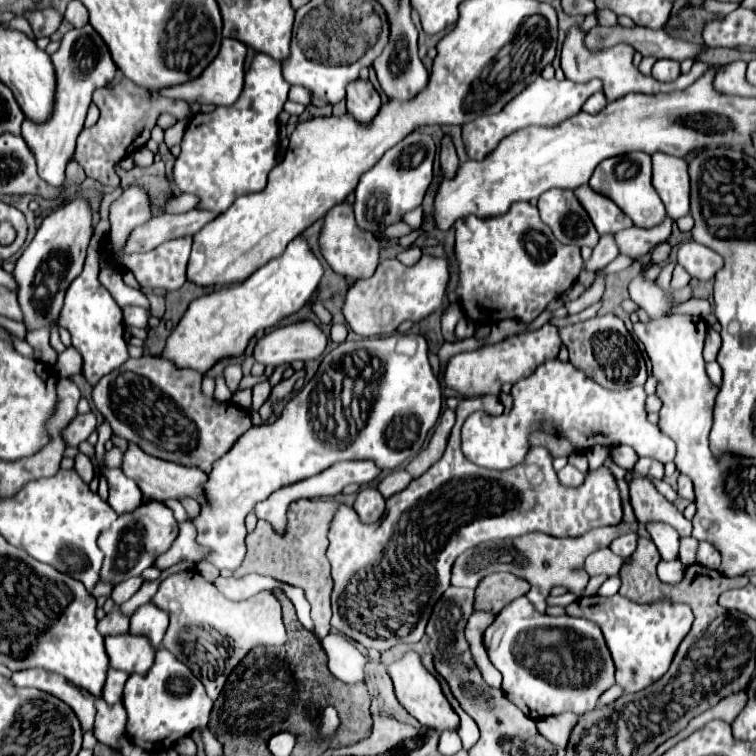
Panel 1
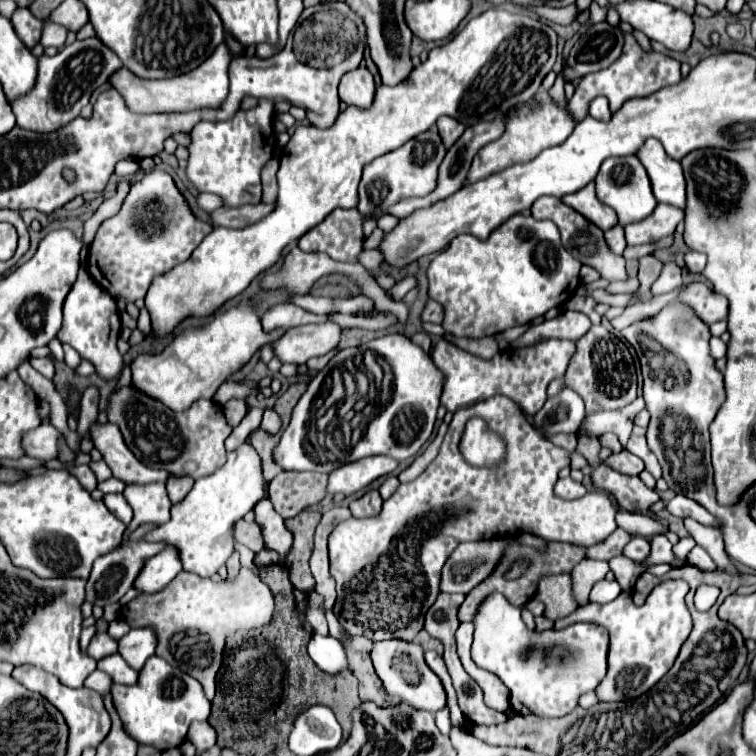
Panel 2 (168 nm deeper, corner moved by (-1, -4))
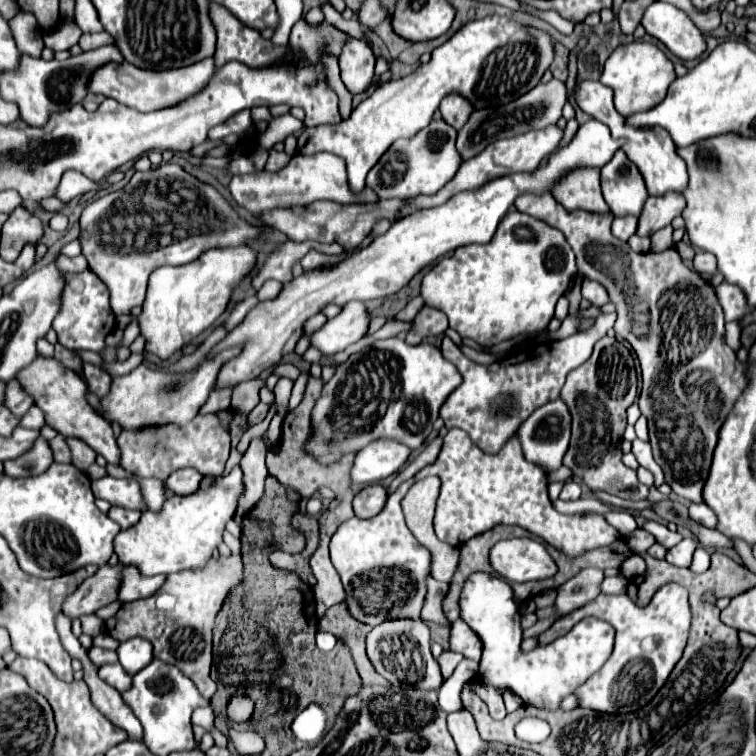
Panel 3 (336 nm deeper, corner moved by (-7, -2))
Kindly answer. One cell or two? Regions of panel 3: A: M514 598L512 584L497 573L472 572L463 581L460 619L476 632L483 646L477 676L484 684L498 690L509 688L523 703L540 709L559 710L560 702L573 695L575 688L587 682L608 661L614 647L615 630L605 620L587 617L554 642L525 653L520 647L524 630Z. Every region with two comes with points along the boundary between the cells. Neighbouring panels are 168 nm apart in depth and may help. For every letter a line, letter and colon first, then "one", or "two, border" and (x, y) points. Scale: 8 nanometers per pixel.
A: one

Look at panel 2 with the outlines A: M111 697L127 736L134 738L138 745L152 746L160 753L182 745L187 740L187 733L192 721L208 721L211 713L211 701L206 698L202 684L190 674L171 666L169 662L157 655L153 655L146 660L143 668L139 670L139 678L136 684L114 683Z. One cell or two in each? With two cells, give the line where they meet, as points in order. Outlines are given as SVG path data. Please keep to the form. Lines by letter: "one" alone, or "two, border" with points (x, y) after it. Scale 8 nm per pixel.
A: one

